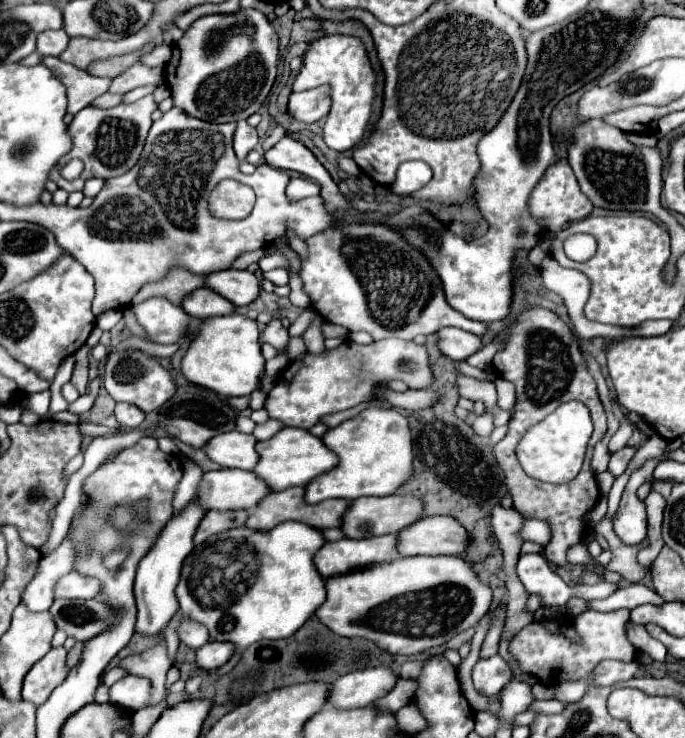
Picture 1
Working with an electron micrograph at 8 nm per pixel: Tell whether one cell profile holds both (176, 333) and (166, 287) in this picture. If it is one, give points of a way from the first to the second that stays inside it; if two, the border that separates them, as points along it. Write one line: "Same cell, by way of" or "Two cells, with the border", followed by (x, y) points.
Two cells, with the border (131, 304), (141, 303), (142, 301), (147, 301), (152, 297), (165, 297), (174, 305), (181, 306)

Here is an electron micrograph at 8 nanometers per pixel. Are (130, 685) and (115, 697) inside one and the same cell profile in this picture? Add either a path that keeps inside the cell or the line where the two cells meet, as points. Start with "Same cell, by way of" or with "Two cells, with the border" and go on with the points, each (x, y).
Same cell, by way of (122, 692)

